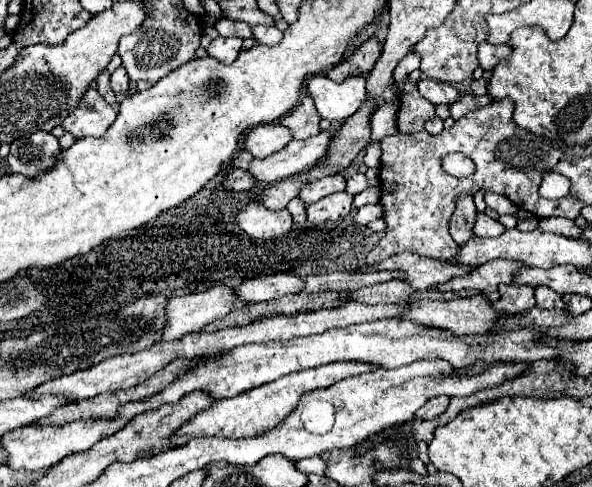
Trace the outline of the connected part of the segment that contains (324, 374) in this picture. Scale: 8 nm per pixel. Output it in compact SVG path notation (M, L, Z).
M328 363L322 367L314 367L312 371L298 371L292 375L284 375L272 383L264 383L260 387L248 389L232 399L222 399L214 401L204 411L198 411L196 417L192 417L188 423L184 423L178 431L172 433L170 437L170 447L184 447L188 441L198 439L198 437L226 437L226 439L246 439L246 437L256 437L268 433L272 427L278 427L296 407L298 399L314 389L324 389L330 387L332 383L338 383L346 377L352 375L362 375L368 371L376 371L378 367L364 367L364 363Z

